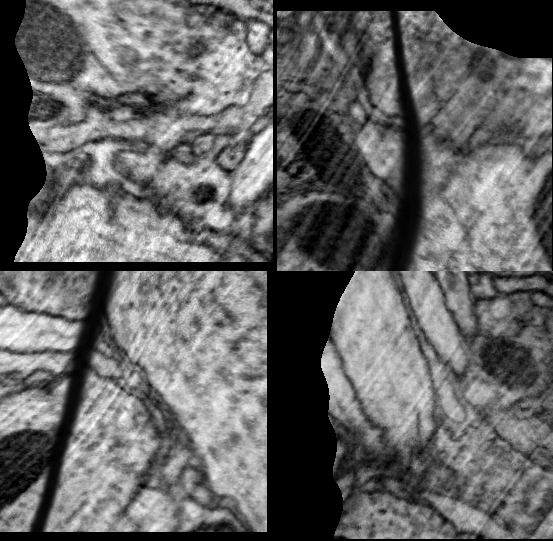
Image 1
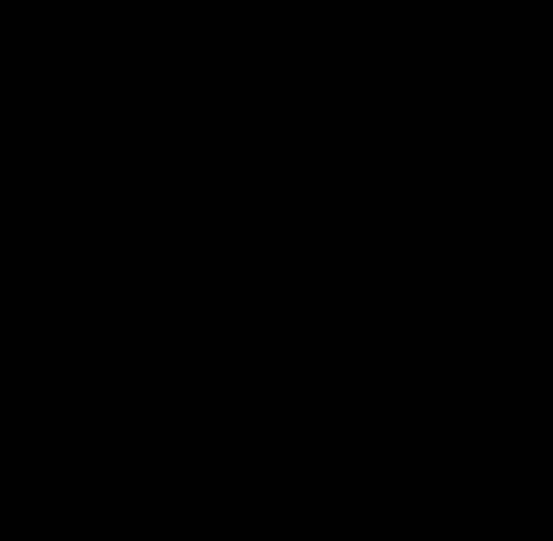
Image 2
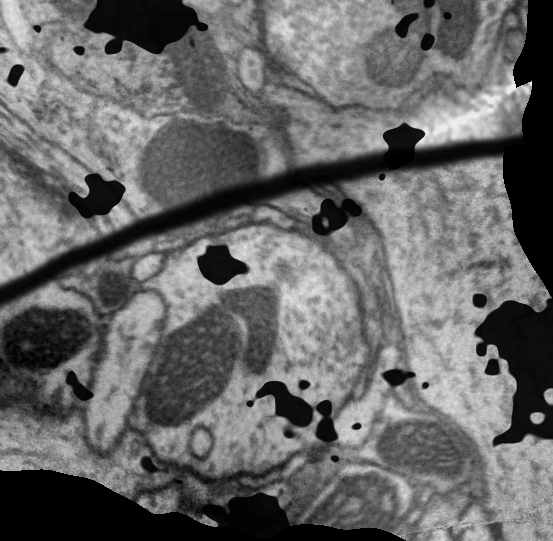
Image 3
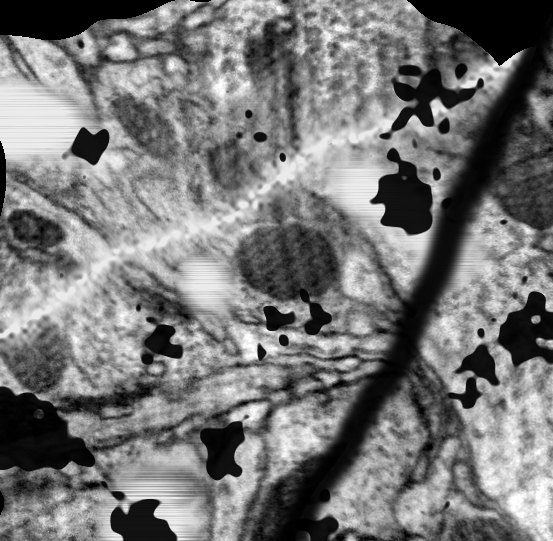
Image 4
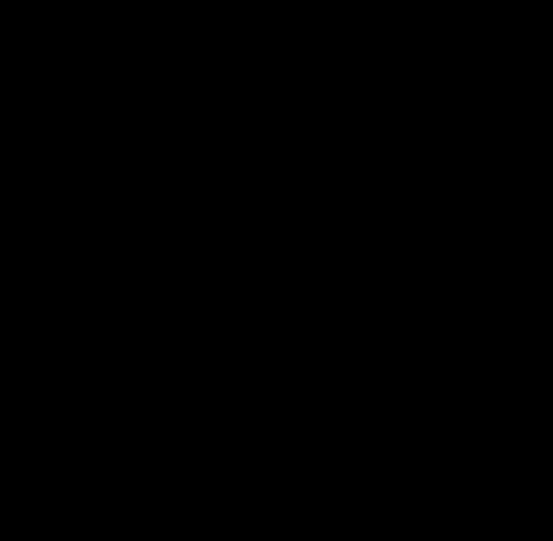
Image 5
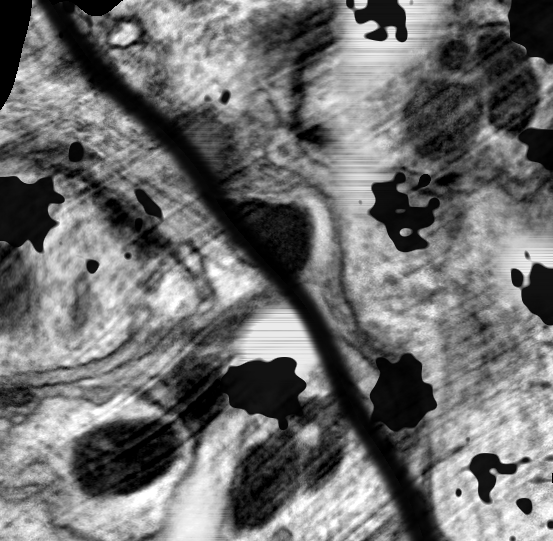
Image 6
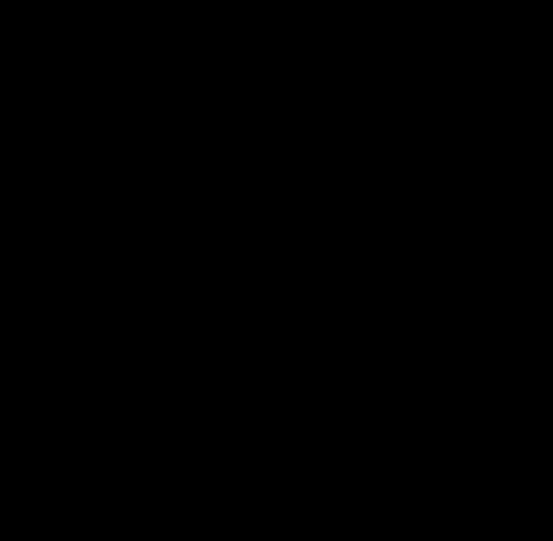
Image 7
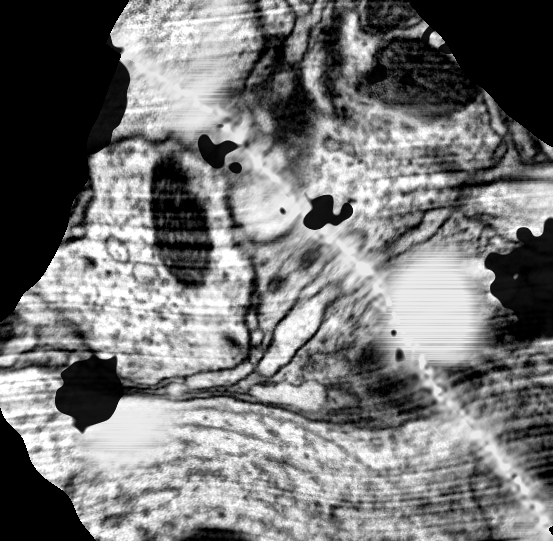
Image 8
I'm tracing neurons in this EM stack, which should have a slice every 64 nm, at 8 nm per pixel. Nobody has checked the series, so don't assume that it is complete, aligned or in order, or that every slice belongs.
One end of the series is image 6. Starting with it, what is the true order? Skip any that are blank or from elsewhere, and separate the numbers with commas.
6, 3, 4, 1, 8

